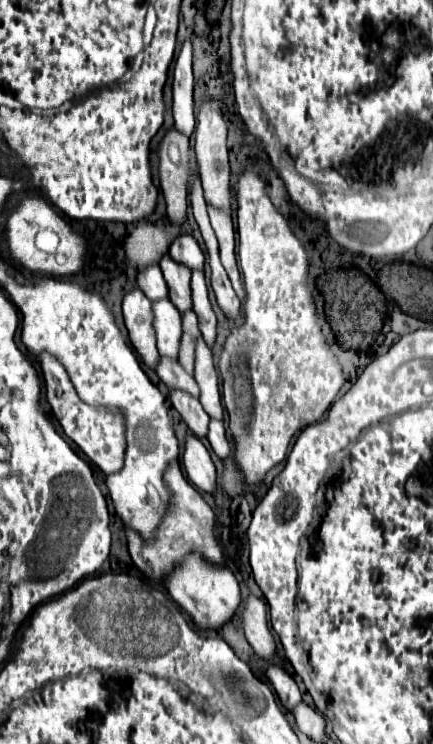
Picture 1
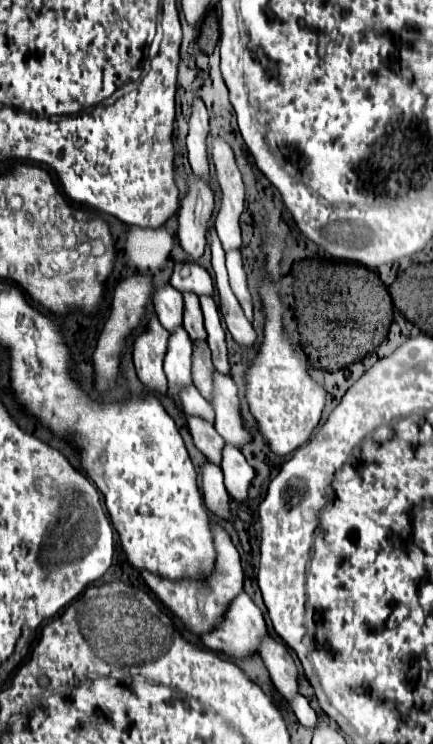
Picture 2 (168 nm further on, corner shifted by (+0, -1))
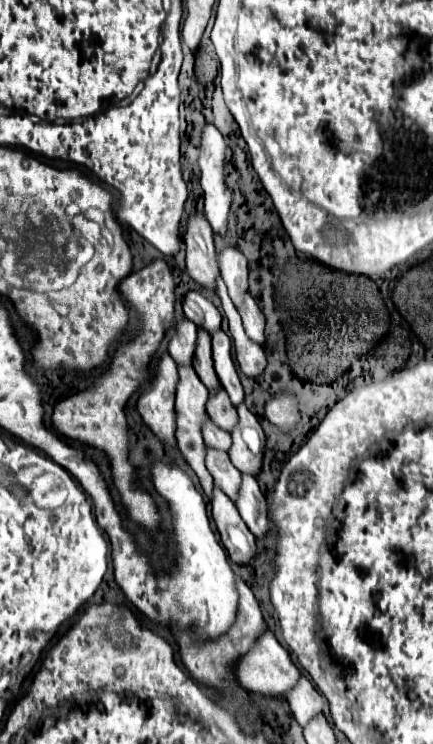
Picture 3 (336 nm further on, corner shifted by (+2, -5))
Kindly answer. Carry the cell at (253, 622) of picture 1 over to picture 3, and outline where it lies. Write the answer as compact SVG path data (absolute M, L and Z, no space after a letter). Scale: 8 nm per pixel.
M301 675L299 685L295 685L285 695L297 723L303 727L313 715L323 711L323 695L319 695L317 689L313 689L313 683L307 681L305 675Z

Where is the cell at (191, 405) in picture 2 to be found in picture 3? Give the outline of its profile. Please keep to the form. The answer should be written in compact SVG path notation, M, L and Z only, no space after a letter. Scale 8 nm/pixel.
M207 417L201 431L203 431L205 445L215 447L215 449L221 449L221 451L229 451L229 447L231 447L231 435L227 431L217 429L217 425L213 425L213 419Z

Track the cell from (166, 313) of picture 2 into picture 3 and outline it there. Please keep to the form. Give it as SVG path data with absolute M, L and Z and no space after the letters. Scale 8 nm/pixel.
M181 319L175 325L175 335L169 341L169 355L177 361L177 365L189 365L193 359L193 349L195 349L195 339L197 339L197 327L189 319Z

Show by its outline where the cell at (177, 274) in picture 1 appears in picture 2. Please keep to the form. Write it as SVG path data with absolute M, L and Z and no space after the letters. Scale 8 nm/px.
M183 297L185 299L185 317L183 317L183 327L189 335L189 339L195 341L205 341L207 331L203 327L203 313L197 297Z

